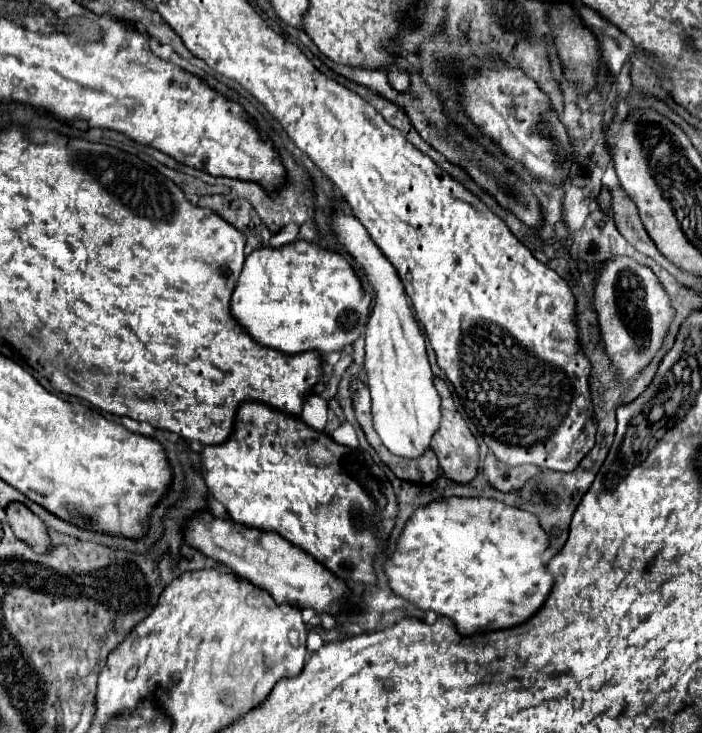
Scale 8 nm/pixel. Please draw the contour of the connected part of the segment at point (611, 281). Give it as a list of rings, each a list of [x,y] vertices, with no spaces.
[[[621,256],[615,262],[605,264],[597,278],[593,308],[599,316],[601,338],[609,358],[623,380],[633,380],[633,376],[637,376],[637,372],[645,368],[661,348],[671,324],[669,320],[673,320],[673,308],[667,292],[647,266]]]

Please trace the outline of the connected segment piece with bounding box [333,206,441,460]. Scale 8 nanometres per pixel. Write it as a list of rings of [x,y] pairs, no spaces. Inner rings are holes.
[[[337,206],[333,212],[333,230],[337,242],[343,244],[347,252],[361,264],[377,294],[377,304],[373,306],[365,328],[365,368],[373,400],[375,430],[395,456],[411,460],[421,458],[431,448],[431,436],[437,434],[441,422],[441,398],[435,390],[435,376],[427,360],[425,338],[407,306],[403,284],[393,264],[373,244],[363,224],[353,214],[347,216]]]

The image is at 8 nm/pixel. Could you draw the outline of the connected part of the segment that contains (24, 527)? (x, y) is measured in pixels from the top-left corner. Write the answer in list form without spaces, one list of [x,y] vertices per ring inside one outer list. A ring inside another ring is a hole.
[[[19,502],[9,504],[7,522],[19,540],[25,540],[37,552],[49,552],[51,540],[49,540],[45,524],[23,504],[19,504]]]

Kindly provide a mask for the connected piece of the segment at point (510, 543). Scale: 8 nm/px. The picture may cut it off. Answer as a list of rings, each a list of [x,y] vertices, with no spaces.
[[[443,498],[415,510],[401,532],[395,556],[385,564],[385,574],[395,594],[421,610],[449,616],[461,634],[471,636],[519,626],[545,604],[555,582],[541,560],[547,546],[549,536],[531,512],[489,498]]]

